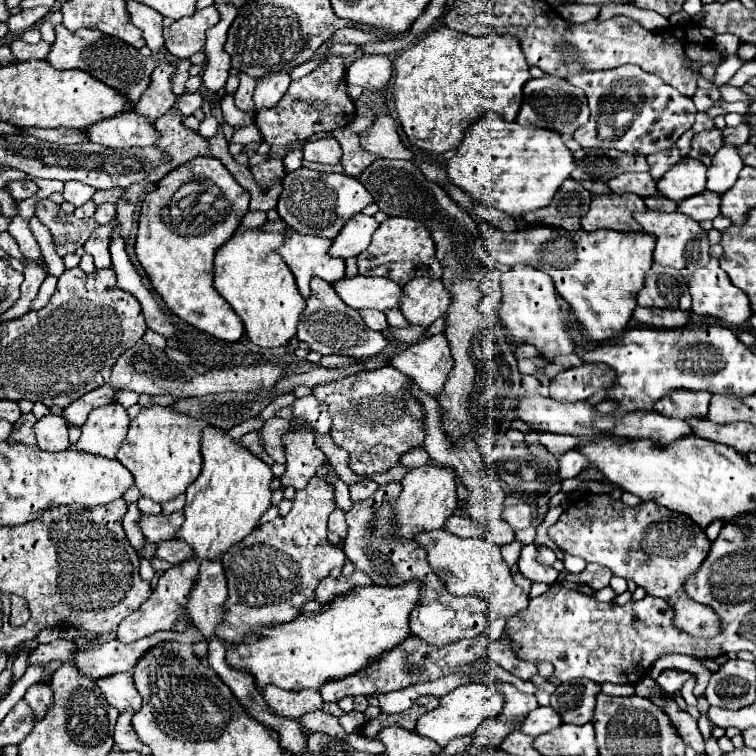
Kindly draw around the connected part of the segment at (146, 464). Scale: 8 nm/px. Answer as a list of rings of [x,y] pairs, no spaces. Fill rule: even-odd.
[[[155,405],[141,409],[129,423],[129,433],[117,451],[117,459],[133,473],[141,495],[163,503],[179,493],[185,493],[185,489],[199,477],[201,437],[205,427],[205,421],[187,417],[187,413],[175,413],[171,407]]]

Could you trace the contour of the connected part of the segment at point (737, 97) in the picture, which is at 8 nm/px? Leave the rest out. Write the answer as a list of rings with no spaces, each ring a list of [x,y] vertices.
[[[729,83],[721,85],[719,91],[721,91],[721,97],[723,97],[725,101],[745,101],[745,103],[755,101],[753,97],[749,97],[749,95],[743,91],[743,87],[733,87],[733,85],[729,85]]]

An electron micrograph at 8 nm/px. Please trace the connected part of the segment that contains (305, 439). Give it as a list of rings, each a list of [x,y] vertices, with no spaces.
[[[307,421],[291,425],[289,433],[283,435],[283,451],[287,457],[285,473],[281,477],[283,487],[293,485],[295,489],[301,489],[315,475],[317,467],[327,461],[325,453],[315,447],[315,433]]]

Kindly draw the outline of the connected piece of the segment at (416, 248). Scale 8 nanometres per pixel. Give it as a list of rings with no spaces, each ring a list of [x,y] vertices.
[[[389,217],[387,221],[383,221],[373,235],[371,245],[363,253],[359,253],[357,265],[361,275],[387,277],[401,287],[415,277],[439,279],[443,275],[443,265],[435,257],[435,243],[431,231],[421,221],[415,221],[411,217]]]

